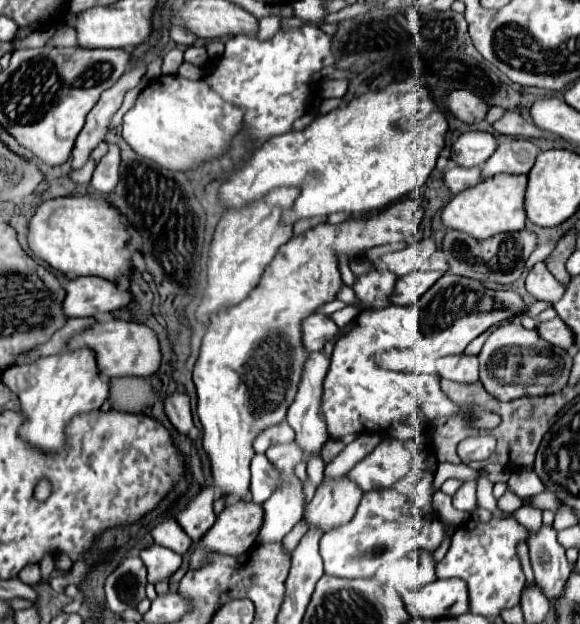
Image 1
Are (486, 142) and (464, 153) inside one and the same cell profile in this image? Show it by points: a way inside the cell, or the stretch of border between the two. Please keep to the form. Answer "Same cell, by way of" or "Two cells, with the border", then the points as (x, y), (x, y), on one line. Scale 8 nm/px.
Same cell, by way of (464, 146)

